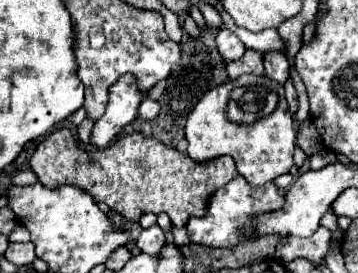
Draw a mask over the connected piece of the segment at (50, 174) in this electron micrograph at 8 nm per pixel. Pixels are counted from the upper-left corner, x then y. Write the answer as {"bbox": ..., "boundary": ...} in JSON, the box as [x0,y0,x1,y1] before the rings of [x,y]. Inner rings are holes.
{"bbox":[30,129,236,227],"boundary":[[[56,129],[54,133],[50,133],[36,147],[36,151],[30,159],[30,167],[38,175],[38,179],[44,187],[56,189],[60,185],[74,185],[74,187],[86,191],[88,195],[92,195],[92,199],[96,203],[106,203],[112,211],[120,213],[122,217],[126,217],[132,223],[138,223],[144,213],[154,213],[154,215],[166,213],[176,227],[184,227],[190,217],[204,217],[208,199],[216,193],[216,189],[230,183],[236,175],[236,167],[230,157],[218,157],[208,163],[196,163],[186,153],[178,153],[176,149],[166,147],[164,143],[160,143],[152,137],[142,137],[140,133],[124,135],[104,149],[86,151],[74,141],[74,137],[68,129]]]}

